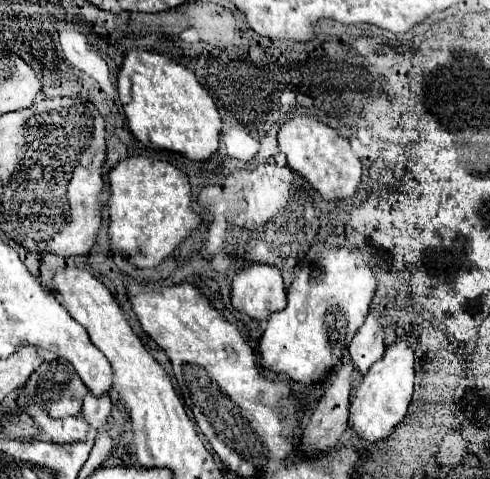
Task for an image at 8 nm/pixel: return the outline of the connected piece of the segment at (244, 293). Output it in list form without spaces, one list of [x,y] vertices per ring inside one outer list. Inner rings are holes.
[[[252,263],[232,279],[232,307],[256,321],[268,319],[286,307],[286,289],[282,271],[270,265]]]

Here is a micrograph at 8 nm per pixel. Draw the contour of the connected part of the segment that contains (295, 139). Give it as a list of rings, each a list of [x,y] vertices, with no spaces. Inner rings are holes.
[[[292,117],[278,131],[278,147],[286,155],[288,167],[304,177],[322,199],[338,201],[350,197],[362,177],[362,163],[354,157],[348,139],[342,139],[332,127],[316,117]]]

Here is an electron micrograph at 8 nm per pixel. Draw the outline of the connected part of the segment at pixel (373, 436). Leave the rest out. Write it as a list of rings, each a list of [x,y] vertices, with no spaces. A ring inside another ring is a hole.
[[[400,341],[388,347],[384,357],[376,361],[370,367],[368,375],[364,375],[364,379],[360,381],[350,403],[348,425],[362,441],[370,445],[380,439],[386,439],[394,431],[394,427],[406,417],[406,409],[412,399],[412,387],[414,387],[414,351],[406,341]]]

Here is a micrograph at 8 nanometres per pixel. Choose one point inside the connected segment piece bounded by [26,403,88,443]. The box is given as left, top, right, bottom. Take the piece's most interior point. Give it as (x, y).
(68, 429)

